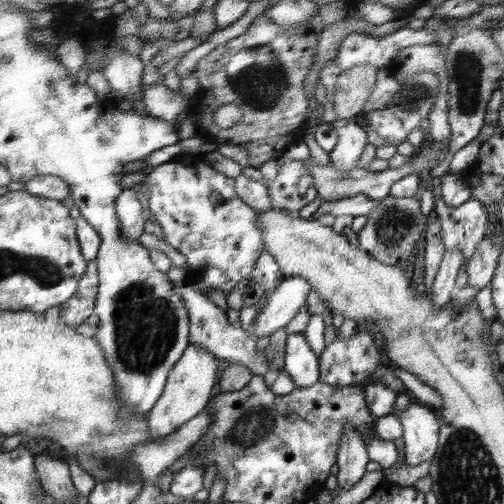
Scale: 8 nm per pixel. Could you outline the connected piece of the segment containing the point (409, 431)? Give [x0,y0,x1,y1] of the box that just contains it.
[392,401,439,466]

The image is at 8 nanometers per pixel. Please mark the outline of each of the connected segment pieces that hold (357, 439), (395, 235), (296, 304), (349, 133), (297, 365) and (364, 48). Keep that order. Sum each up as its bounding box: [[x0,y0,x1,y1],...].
[[336,423,370,491],[357,194,431,267],[249,277,310,340],[329,118,368,172],[282,333,319,388],[335,26,437,71]]

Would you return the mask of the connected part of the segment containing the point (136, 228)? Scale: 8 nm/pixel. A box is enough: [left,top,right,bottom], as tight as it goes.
[116,189,150,241]

